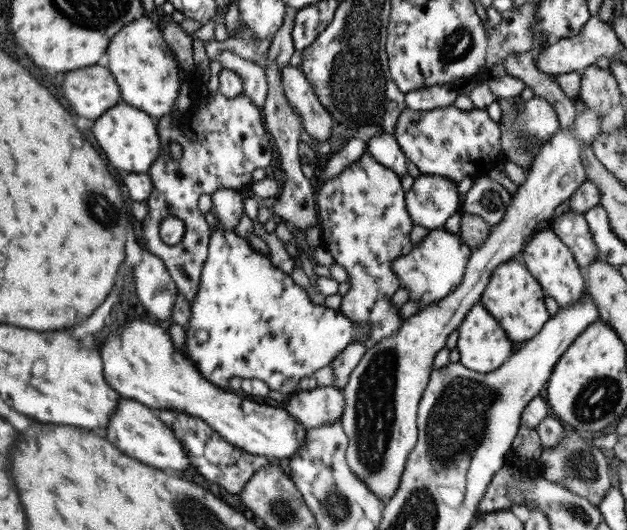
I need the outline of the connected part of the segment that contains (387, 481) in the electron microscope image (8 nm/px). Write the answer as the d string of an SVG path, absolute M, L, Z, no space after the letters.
M586 107L583 112L578 112L571 129L559 129L558 133L547 139L532 159L530 169L525 172L526 181L518 186L516 194L511 197L510 205L506 207L504 217L490 227L488 237L470 252L460 285L452 293L448 293L448 296L436 301L436 305L426 305L414 315L404 319L396 333L386 339L382 338L376 345L369 346L362 354L356 367L350 372L348 381L342 389L345 402L339 419L347 439L345 460L355 476L362 480L366 487L375 493L375 496L378 496L378 499L381 499L383 503L394 495L400 474L406 463L406 456L409 455L417 442L416 410L430 372L433 370L432 359L434 359L434 355L442 347L445 347L445 339L457 329L468 310L478 303L494 268L520 252L525 240L540 226L550 222L556 206L568 200L572 193L584 183L586 177L584 163L579 159L580 153L582 153L584 146L590 146L592 138L598 134L600 134L599 113Z

